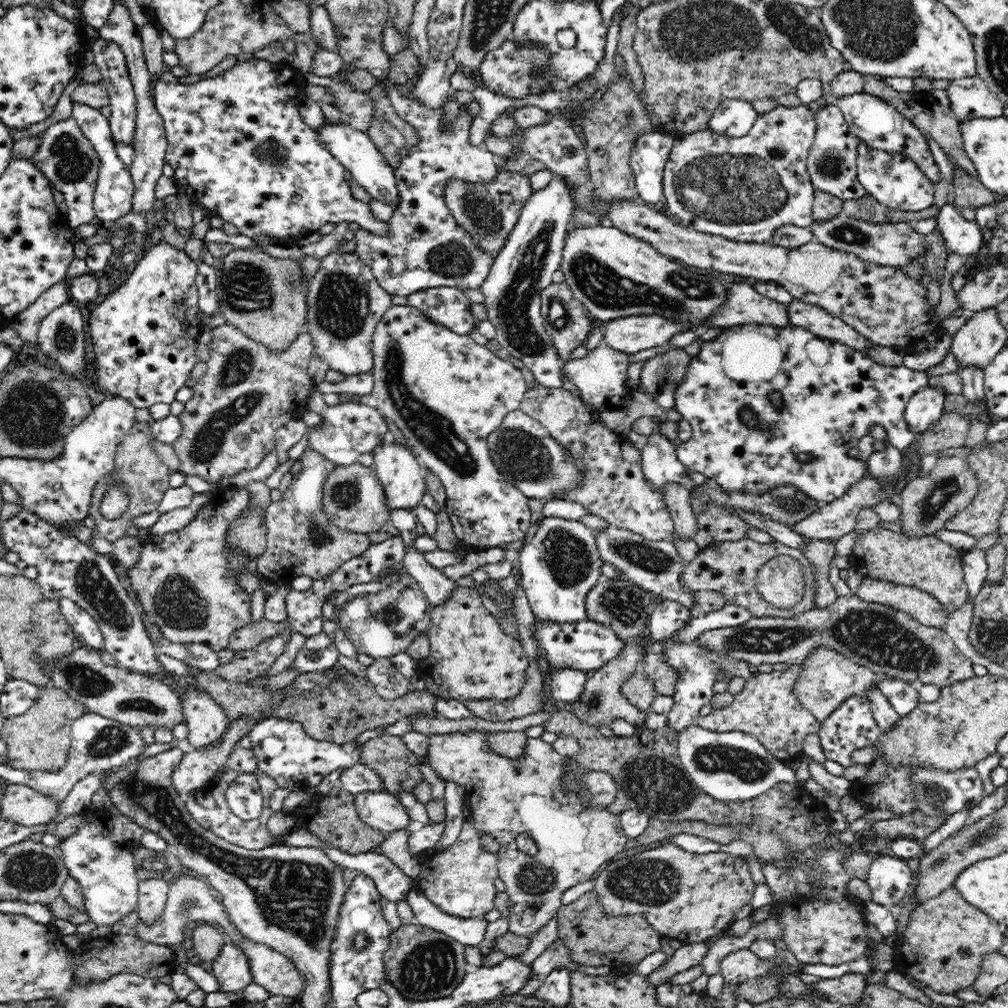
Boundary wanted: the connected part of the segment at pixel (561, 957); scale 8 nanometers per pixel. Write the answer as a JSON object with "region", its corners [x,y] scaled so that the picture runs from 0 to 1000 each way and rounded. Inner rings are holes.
{"region":[[[553,931],[540,944],[527,956],[526,972],[513,984],[516,988],[528,989],[528,986],[540,976],[540,970],[554,959],[564,963],[575,963],[581,967],[607,968],[604,958],[577,958],[565,950],[564,942],[560,935]]]}

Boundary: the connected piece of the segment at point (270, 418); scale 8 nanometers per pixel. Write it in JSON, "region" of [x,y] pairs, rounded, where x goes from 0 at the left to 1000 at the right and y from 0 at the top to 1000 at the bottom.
{"region":[[[226,320],[210,326],[209,335],[210,349],[205,358],[205,368],[189,385],[190,396],[183,400],[183,409],[177,413],[181,420],[181,431],[172,443],[180,458],[180,468],[197,472],[206,478],[216,478],[221,472],[253,465],[273,445],[272,431],[276,425],[286,421],[286,416],[298,416],[306,407],[306,397],[313,381],[304,366],[312,348],[310,332],[306,329],[298,330],[284,347],[278,349],[255,340]]]}

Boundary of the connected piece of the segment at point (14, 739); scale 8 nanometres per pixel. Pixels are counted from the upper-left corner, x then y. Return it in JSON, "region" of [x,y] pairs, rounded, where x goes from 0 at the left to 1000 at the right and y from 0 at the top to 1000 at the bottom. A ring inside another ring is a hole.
{"region":[[[55,681],[39,682],[38,694],[24,708],[7,712],[1,727],[2,735],[7,739],[5,749],[8,760],[22,763],[47,763],[56,766],[63,762],[70,740],[70,721],[86,704],[83,699],[69,692],[63,685]]]}

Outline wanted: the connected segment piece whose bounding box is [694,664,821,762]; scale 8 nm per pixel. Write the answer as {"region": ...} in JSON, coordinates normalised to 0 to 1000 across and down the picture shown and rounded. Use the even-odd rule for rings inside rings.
{"region":[[[790,659],[784,660],[780,666],[767,666],[764,669],[750,669],[747,673],[741,675],[740,681],[736,687],[727,691],[726,698],[720,701],[707,703],[700,710],[692,710],[688,717],[699,724],[706,726],[738,726],[748,730],[766,750],[773,752],[778,756],[789,754],[796,747],[796,738],[802,728],[811,728],[813,724],[814,716],[801,703],[794,698],[788,689],[788,680],[792,676],[795,663]]]}

